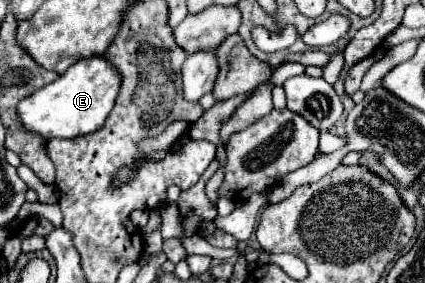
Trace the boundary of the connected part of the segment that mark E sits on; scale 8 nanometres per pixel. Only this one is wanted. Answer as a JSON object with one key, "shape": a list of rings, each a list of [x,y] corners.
{"shape":[[[93,54],[89,58],[81,58],[55,82],[43,86],[41,90],[25,98],[17,106],[17,112],[25,130],[37,132],[47,140],[55,136],[77,138],[91,134],[103,126],[119,94],[119,88],[121,88],[121,74],[117,72],[117,68],[105,56]]]}

